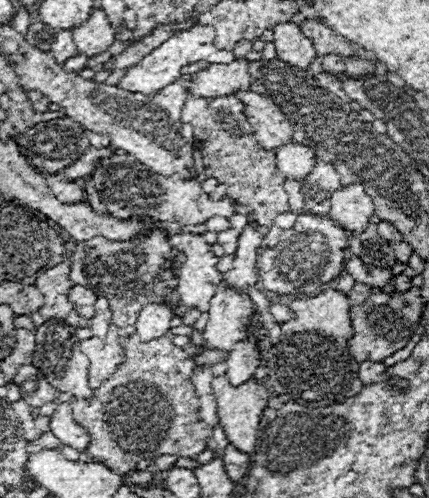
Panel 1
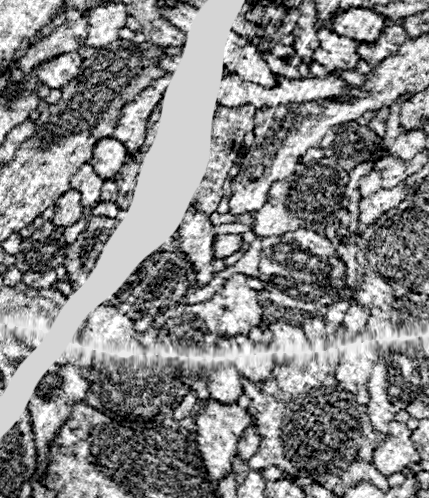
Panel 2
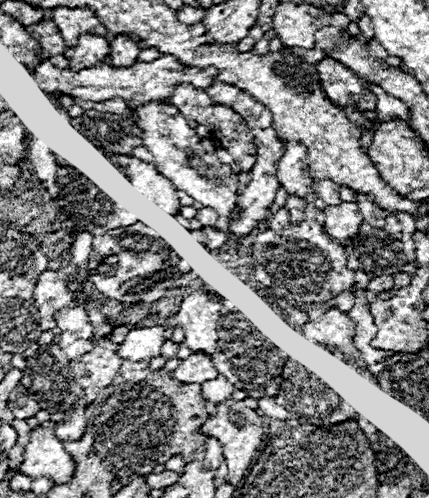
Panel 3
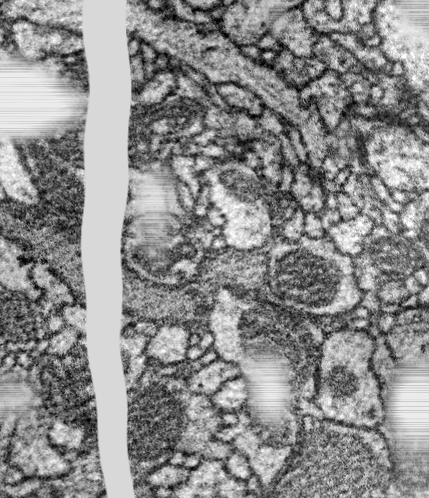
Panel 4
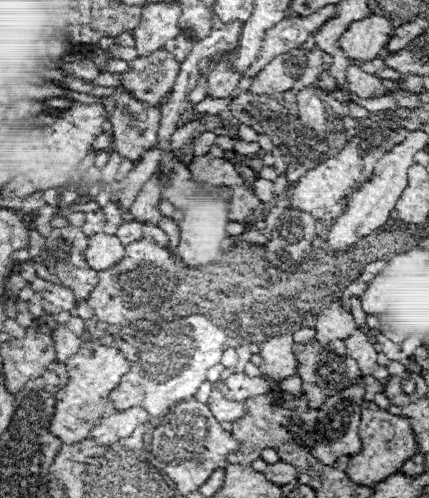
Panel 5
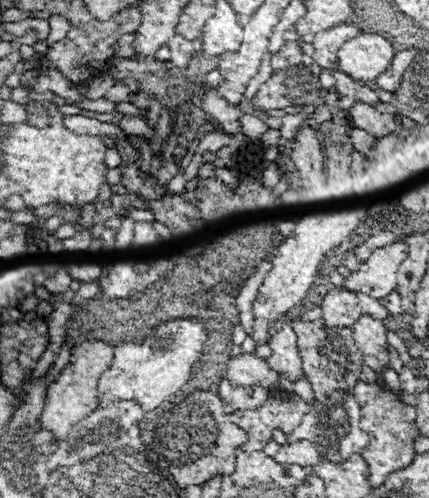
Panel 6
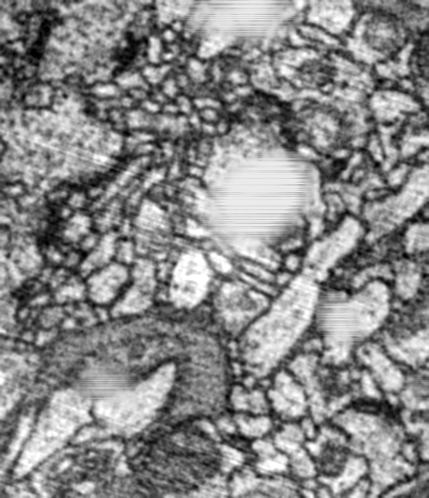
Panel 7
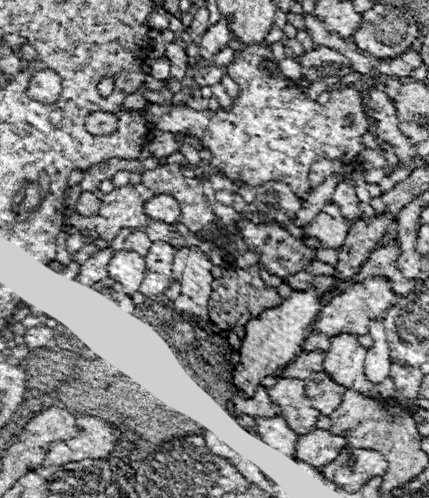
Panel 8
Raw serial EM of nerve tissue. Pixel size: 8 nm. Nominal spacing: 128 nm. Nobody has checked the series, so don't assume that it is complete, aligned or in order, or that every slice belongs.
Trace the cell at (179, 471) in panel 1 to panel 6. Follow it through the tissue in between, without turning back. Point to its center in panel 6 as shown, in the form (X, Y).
(304, 453)

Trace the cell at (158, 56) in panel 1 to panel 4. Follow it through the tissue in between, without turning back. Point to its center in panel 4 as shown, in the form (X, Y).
(246, 21)

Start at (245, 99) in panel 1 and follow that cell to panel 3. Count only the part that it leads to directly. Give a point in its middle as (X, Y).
(254, 201)

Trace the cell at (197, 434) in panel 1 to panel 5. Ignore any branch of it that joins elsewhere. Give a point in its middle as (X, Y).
(285, 423)

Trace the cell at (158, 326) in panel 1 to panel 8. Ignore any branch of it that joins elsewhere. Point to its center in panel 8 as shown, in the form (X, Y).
(289, 394)

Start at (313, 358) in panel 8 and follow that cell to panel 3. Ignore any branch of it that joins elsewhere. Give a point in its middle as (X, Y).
(93, 370)

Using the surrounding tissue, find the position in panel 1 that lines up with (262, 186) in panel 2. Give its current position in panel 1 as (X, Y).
(176, 175)

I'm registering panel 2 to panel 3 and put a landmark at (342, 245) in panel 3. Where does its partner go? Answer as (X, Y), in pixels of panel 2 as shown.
(72, 245)

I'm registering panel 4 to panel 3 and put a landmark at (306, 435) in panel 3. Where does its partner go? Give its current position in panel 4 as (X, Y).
(332, 426)

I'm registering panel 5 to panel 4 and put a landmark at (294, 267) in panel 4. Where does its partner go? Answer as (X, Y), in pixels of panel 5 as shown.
(153, 268)

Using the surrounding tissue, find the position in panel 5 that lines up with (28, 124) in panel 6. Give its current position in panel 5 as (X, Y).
(32, 108)

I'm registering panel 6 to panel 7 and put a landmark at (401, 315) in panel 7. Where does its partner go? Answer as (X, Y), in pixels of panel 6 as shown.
(403, 289)

